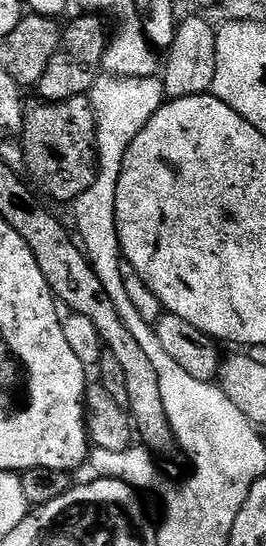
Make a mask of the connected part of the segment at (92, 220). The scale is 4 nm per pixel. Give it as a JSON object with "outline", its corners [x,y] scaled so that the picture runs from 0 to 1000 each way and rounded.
{"outline":[[[398,132],[365,141],[327,174],[346,187],[361,216],[368,317],[342,342],[278,368],[282,410],[293,425],[286,430],[308,443],[316,463],[380,520],[395,524],[414,515],[447,522],[466,515],[451,495],[462,491],[459,465],[432,392],[447,322],[492,260],[624,189],[628,174],[617,148],[602,141],[477,143],[417,139]]]}

